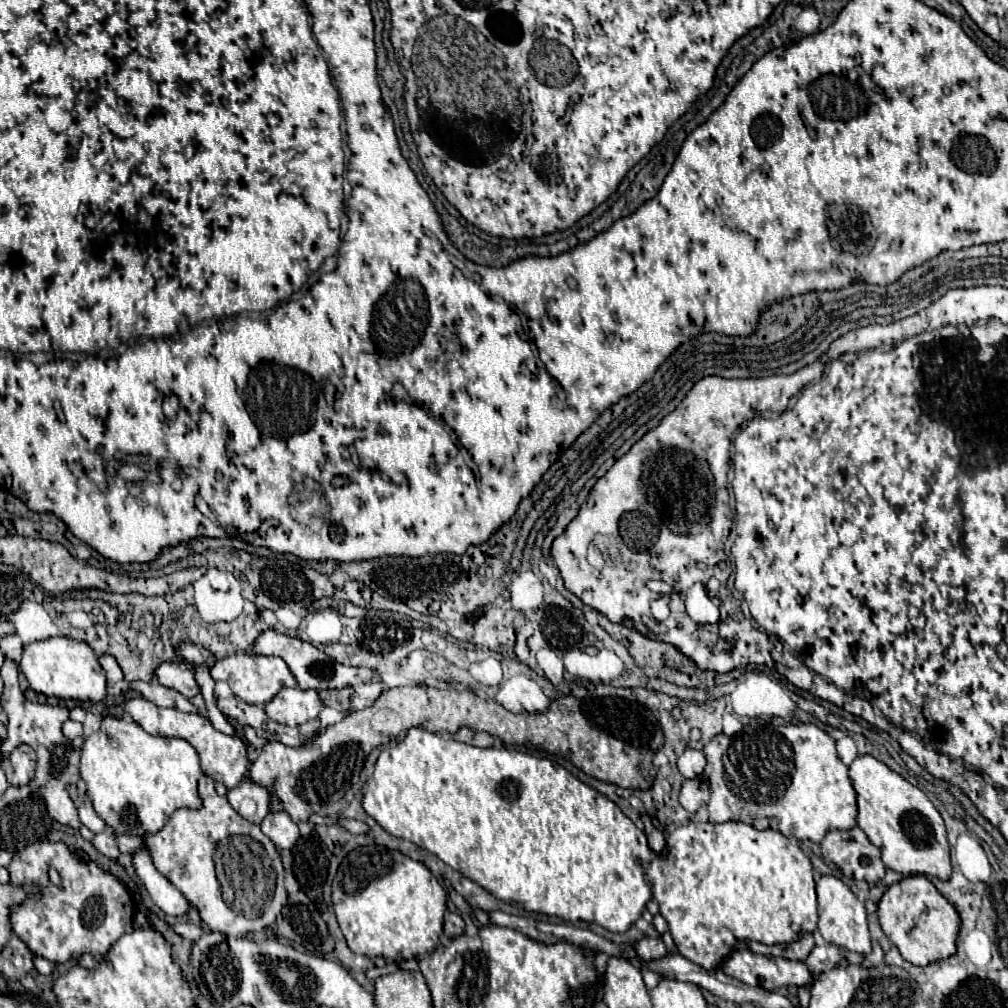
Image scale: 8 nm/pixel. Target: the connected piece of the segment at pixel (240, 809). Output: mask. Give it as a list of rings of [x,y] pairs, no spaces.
[[[244,778],[236,788],[228,790],[228,800],[232,808],[246,818],[248,822],[260,824],[264,816],[270,812],[268,810],[268,790],[256,784],[252,778]]]

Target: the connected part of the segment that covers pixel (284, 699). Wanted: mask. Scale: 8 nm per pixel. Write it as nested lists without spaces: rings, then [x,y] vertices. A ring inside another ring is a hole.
[[[282,688],[266,706],[268,718],[286,724],[286,726],[300,726],[308,720],[318,718],[320,710],[324,708],[316,690],[302,690],[302,688]]]

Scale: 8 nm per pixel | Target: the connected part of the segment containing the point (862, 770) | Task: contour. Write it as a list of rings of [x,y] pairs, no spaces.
[[[870,754],[858,756],[848,774],[858,798],[858,826],[880,848],[884,866],[904,876],[922,874],[946,882],[952,874],[950,846],[944,820],[928,796]]]

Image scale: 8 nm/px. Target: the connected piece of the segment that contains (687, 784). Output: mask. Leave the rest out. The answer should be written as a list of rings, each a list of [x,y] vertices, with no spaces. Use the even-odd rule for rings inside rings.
[[[698,778],[684,780],[678,800],[688,812],[696,812],[700,806],[706,806],[708,800],[710,800],[708,784],[704,780],[698,780]]]

